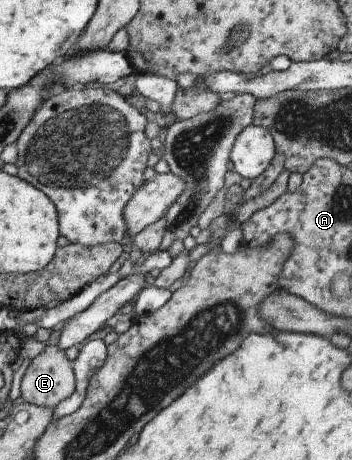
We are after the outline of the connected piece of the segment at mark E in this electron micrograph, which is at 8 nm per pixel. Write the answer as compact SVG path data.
M46 345L34 354L20 382L20 397L33 403L54 409L75 388L71 361L57 345Z

